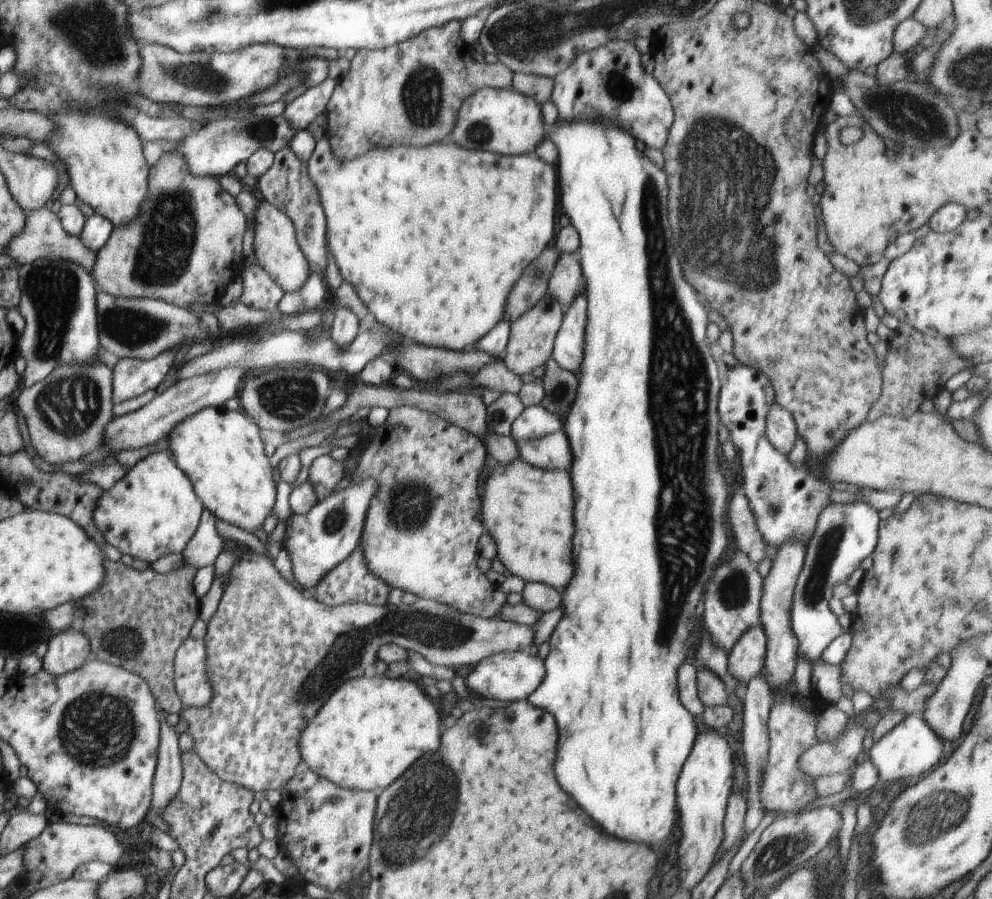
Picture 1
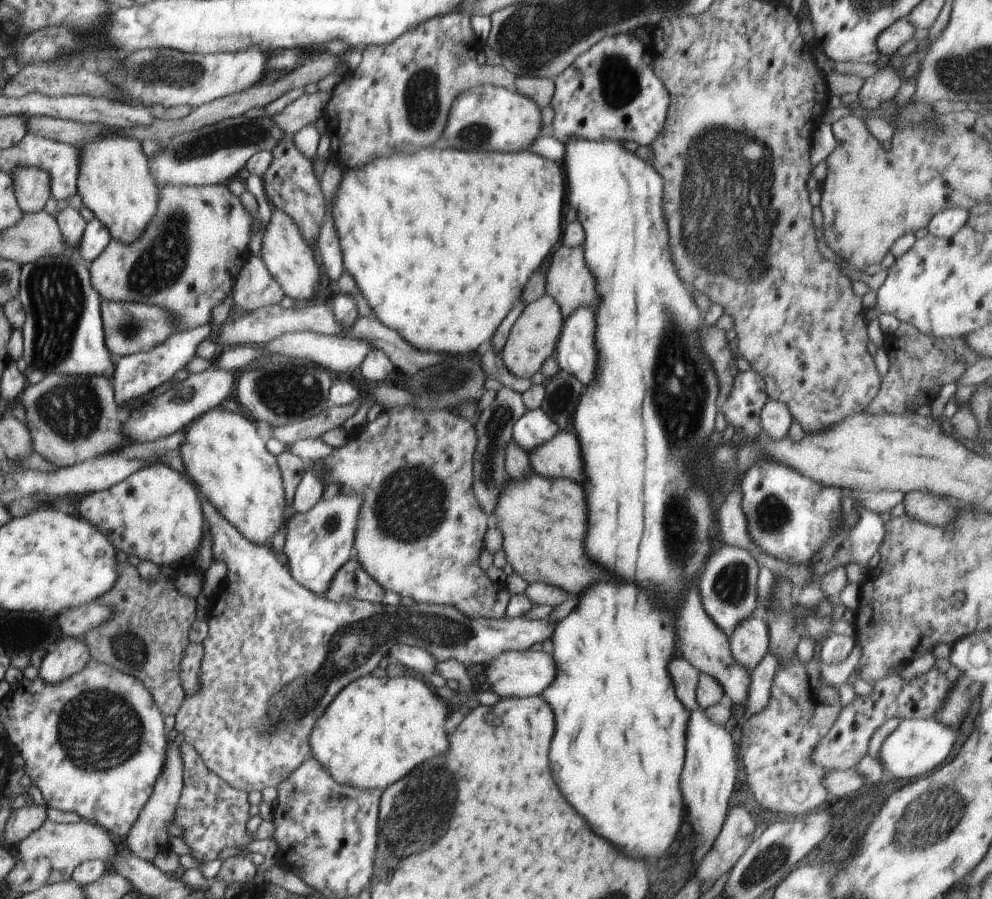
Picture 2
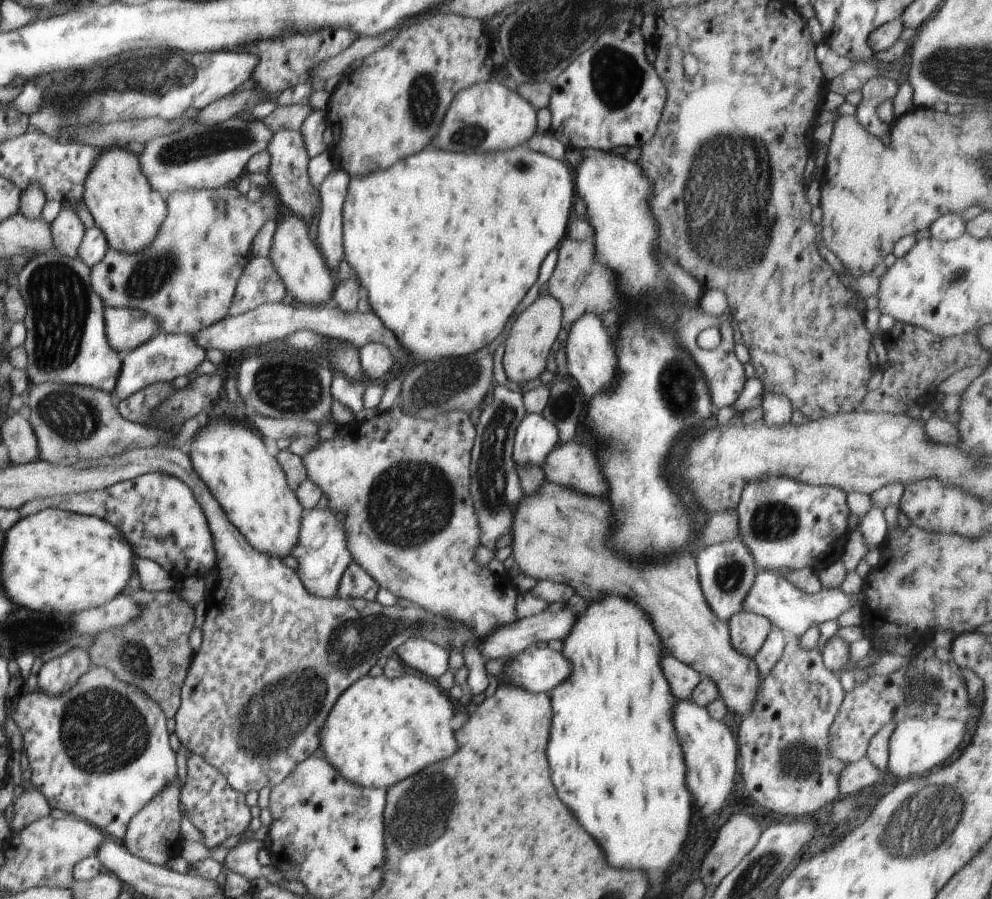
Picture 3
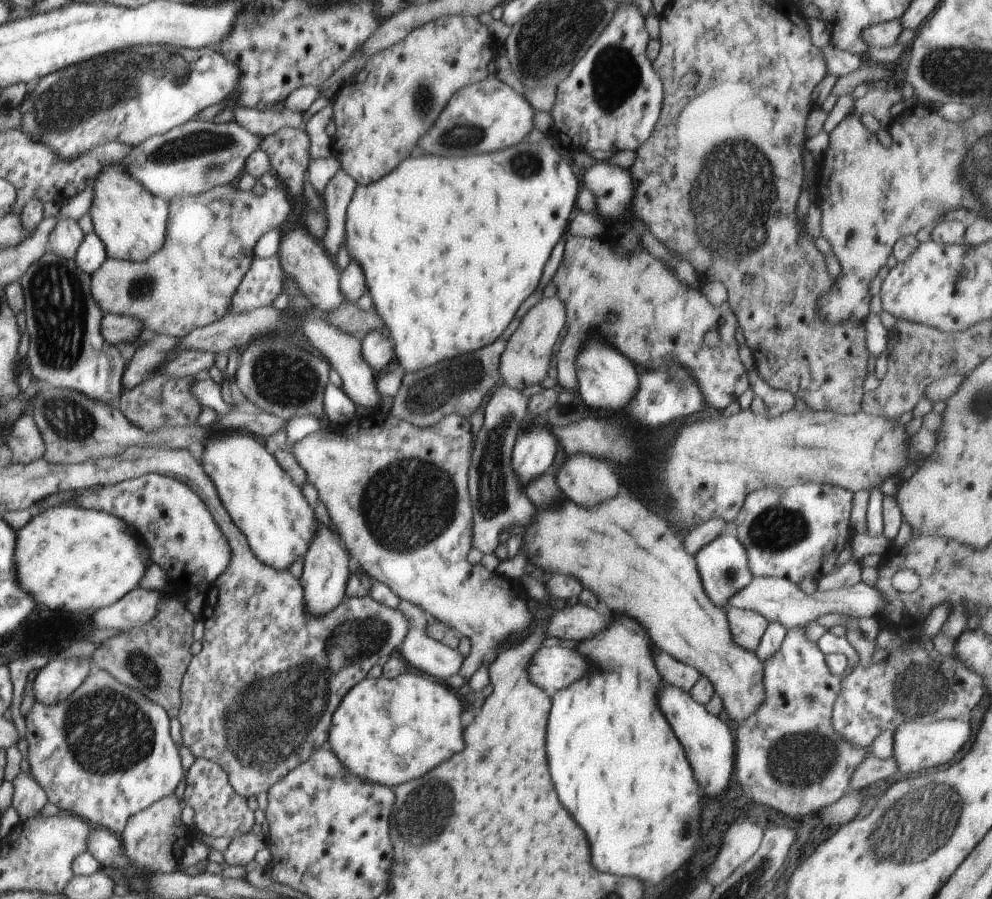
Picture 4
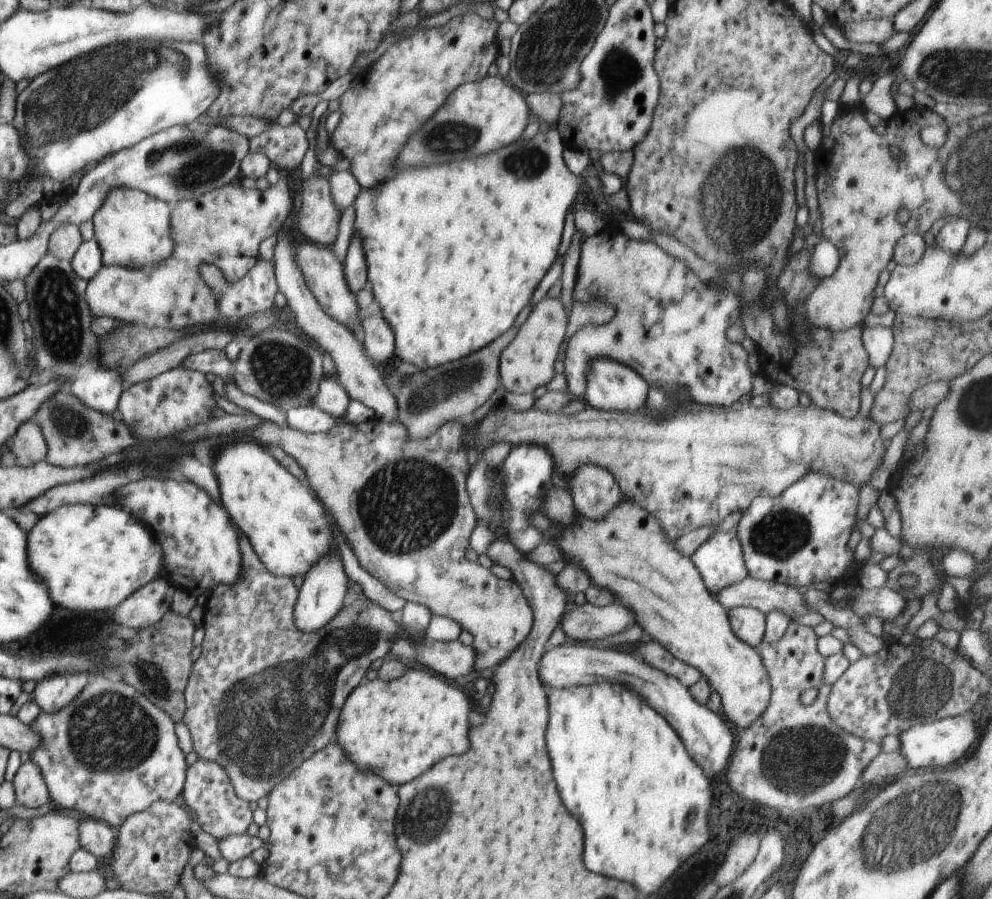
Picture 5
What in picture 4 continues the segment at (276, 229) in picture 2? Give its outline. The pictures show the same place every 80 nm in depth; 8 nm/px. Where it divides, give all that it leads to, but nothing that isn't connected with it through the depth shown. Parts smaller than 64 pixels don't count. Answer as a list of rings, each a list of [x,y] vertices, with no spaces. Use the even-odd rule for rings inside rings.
[[[294,228],[280,237],[277,252],[281,269],[288,279],[291,279],[305,295],[314,308],[322,313],[337,309],[344,302],[339,282],[341,272],[334,258],[326,252],[324,246],[306,228]]]

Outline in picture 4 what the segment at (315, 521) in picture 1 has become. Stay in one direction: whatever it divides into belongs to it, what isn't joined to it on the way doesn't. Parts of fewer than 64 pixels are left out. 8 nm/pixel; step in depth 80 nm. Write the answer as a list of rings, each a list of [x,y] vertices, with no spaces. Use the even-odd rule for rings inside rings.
[[[318,523],[313,539],[303,557],[303,572],[298,581],[301,583],[305,596],[307,613],[319,617],[334,610],[346,596],[345,588],[350,576],[348,571],[350,554],[335,528],[332,530],[328,525]]]

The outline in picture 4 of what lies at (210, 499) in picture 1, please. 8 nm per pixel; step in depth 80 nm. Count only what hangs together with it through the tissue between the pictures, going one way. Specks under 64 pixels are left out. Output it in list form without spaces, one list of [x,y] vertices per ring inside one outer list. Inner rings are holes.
[[[224,432],[222,436],[216,433],[214,436],[218,438],[208,438],[200,464],[214,483],[222,506],[246,536],[249,547],[258,560],[275,569],[288,569],[296,559],[305,555],[317,524],[320,523],[314,516],[313,506],[306,500],[300,486],[294,484],[290,474],[279,465],[275,456],[266,451],[264,442],[259,438],[238,432]]]

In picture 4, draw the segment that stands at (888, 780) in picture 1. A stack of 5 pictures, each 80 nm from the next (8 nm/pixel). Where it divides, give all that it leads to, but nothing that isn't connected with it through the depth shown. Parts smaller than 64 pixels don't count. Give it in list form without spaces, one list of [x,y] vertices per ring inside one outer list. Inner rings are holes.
[[[936,719],[930,721],[906,721],[893,733],[893,751],[896,766],[904,774],[920,774],[934,767],[947,766],[958,754],[962,754],[966,742],[970,742],[972,730],[967,719]]]

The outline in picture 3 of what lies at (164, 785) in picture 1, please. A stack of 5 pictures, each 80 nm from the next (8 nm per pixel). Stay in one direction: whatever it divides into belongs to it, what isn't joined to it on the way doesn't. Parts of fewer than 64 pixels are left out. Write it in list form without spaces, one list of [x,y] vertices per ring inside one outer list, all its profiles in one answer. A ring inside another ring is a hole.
[[[176,777],[165,786],[164,790],[149,800],[149,803],[139,810],[138,814],[132,817],[124,836],[124,844],[130,854],[158,866],[165,866],[167,858],[169,862],[174,856],[178,856],[182,842],[182,838],[178,834],[183,814],[179,801],[181,788],[180,779]]]

